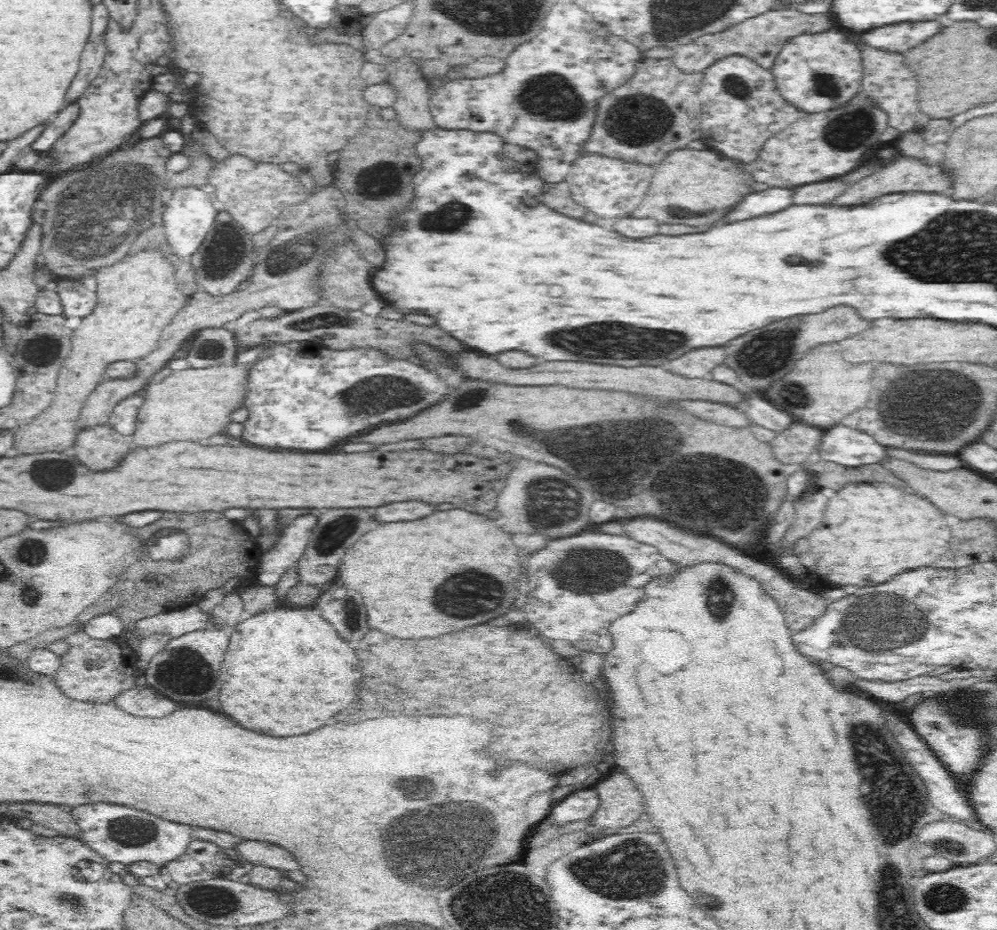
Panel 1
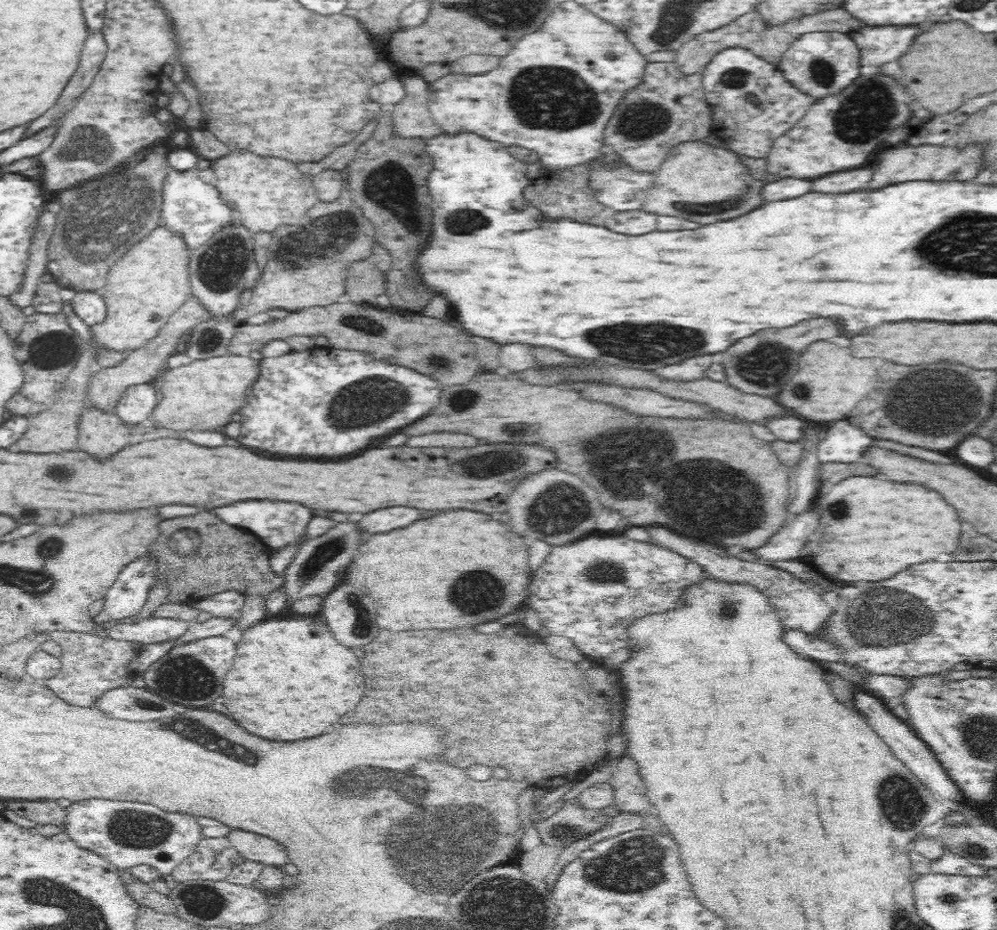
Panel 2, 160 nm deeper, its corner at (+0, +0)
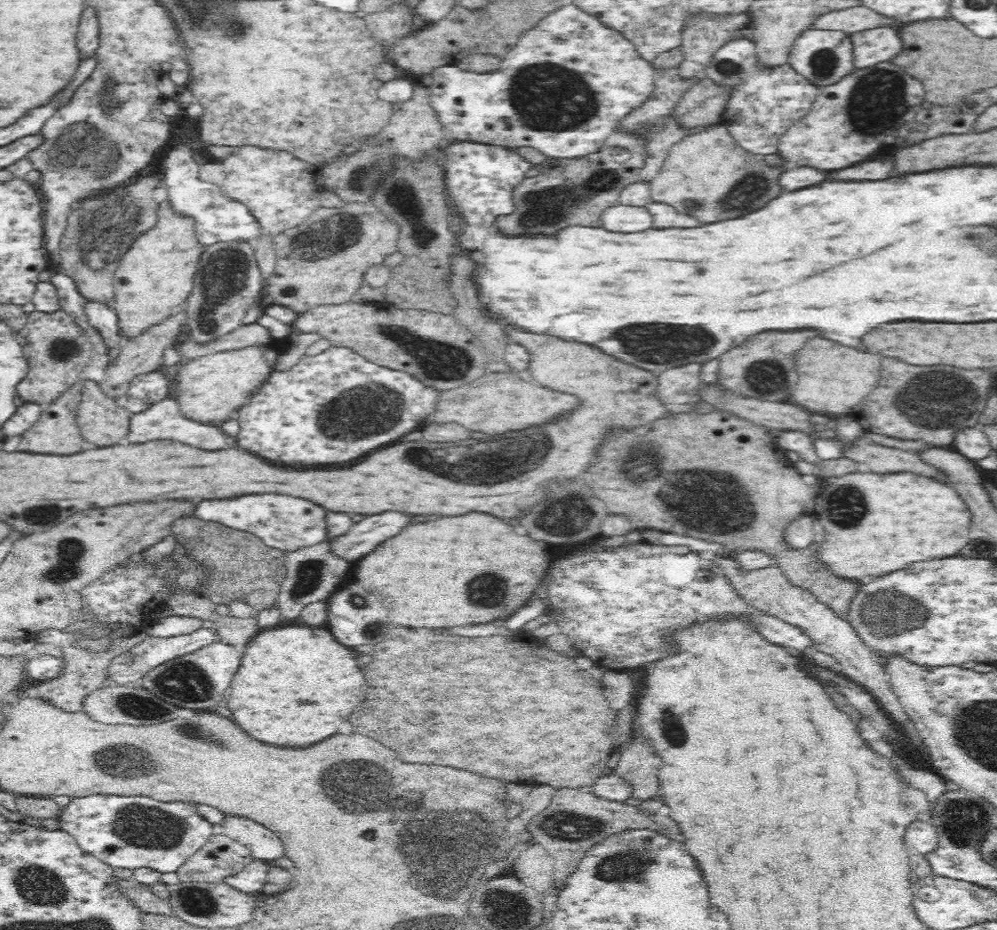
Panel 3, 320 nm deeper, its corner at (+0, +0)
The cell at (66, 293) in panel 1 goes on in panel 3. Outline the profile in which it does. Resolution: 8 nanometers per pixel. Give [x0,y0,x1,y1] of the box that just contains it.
[83,300,121,356]

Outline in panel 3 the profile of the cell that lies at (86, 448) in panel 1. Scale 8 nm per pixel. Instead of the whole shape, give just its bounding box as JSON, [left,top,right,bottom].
[76,380,132,448]

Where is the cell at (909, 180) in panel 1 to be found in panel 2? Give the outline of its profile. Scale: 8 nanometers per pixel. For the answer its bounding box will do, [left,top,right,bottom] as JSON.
[864,143,981,190]

